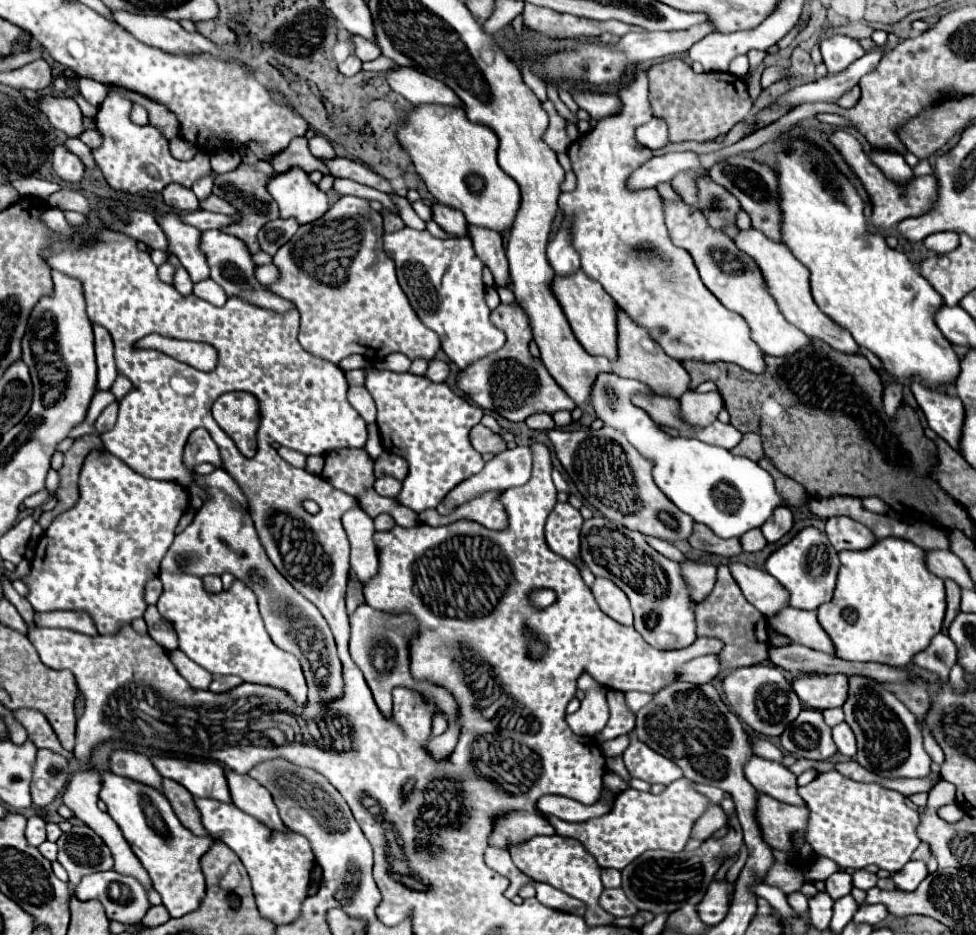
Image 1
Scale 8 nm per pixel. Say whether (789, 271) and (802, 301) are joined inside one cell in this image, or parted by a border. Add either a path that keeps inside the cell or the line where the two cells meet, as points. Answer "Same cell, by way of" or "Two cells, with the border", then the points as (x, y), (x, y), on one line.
Same cell, by way of (793, 286)

